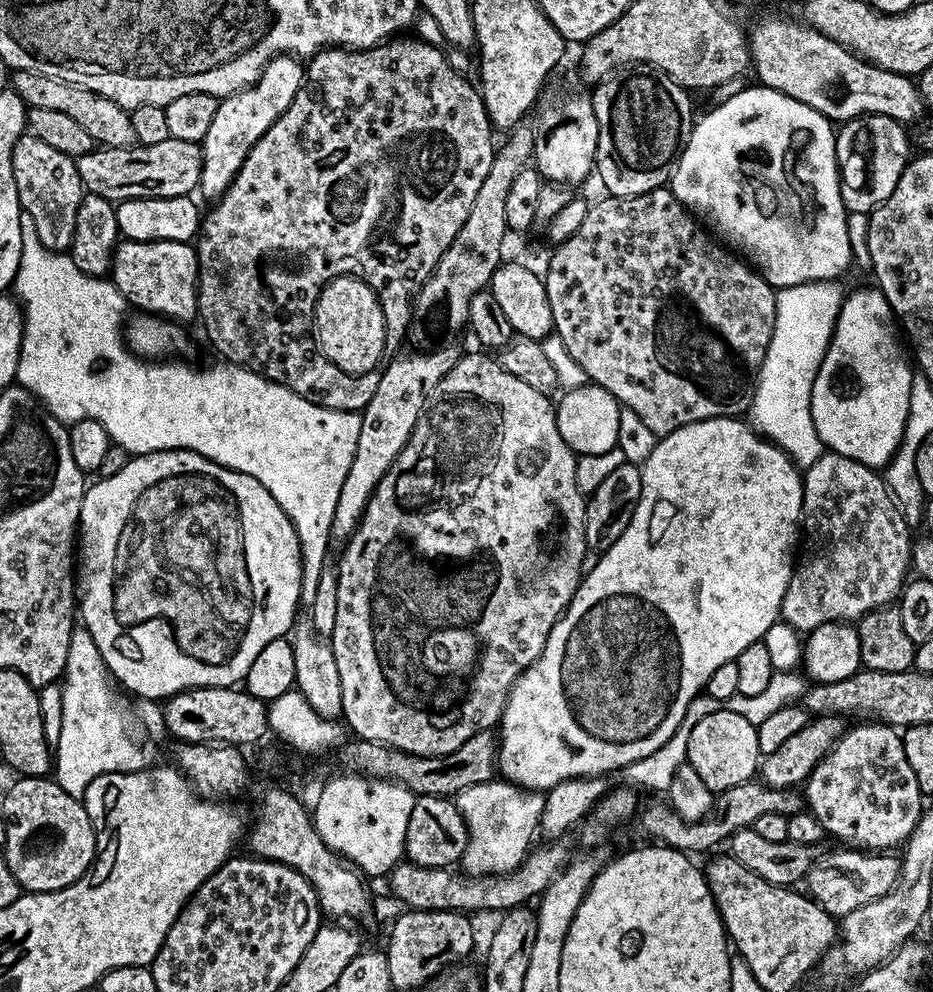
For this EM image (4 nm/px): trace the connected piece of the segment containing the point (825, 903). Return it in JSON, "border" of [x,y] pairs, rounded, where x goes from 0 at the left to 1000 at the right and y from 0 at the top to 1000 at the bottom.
{"border":[[[905,857],[880,862],[864,884],[865,902],[880,911],[894,925],[904,925],[911,917],[945,905],[960,891],[965,884],[965,867],[956,861],[936,861],[930,857]]]}

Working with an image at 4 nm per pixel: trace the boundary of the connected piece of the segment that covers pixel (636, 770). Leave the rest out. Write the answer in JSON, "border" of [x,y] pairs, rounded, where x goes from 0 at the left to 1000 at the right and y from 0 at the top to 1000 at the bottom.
{"border":[[[830,675],[826,679],[824,691],[817,696],[816,700],[795,701],[789,699],[778,706],[761,704],[758,700],[746,702],[741,706],[740,712],[736,713],[735,720],[728,730],[727,736],[722,738],[715,748],[710,753],[706,753],[701,760],[693,761],[692,764],[685,765],[684,768],[675,769],[668,775],[667,780],[672,784],[670,787],[674,791],[688,796],[689,794],[697,794],[714,798],[727,773],[736,769],[740,737],[744,736],[744,733],[748,732],[758,721],[768,719],[770,716],[786,716],[789,720],[793,720],[795,724],[800,724],[805,730],[812,732],[825,724],[825,721],[830,720],[832,716],[836,716],[838,712],[856,707],[867,693],[867,686],[856,676]]]}

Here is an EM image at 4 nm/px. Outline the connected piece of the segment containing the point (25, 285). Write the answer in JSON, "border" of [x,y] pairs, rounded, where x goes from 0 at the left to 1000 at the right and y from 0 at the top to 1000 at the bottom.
{"border":[[[24,217],[24,260],[19,268],[19,276],[15,283],[15,298],[19,303],[26,321],[26,340],[21,346],[21,364],[17,370],[16,386],[23,391],[35,395],[51,412],[58,421],[68,423],[70,428],[76,429],[86,423],[100,423],[109,425],[114,429],[114,438],[120,443],[121,449],[125,452],[134,452],[141,460],[155,460],[162,456],[181,456],[183,452],[199,452],[204,456],[211,456],[213,460],[220,460],[222,464],[228,464],[230,468],[236,468],[239,472],[245,472],[259,478],[268,478],[302,510],[302,514],[311,522],[315,534],[322,543],[322,561],[328,573],[339,575],[333,578],[332,583],[327,584],[326,592],[322,594],[323,610],[333,613],[338,606],[341,596],[344,579],[341,574],[346,572],[347,557],[353,557],[352,543],[354,542],[354,526],[358,522],[358,510],[362,510],[362,498],[367,494],[367,486],[371,486],[371,478],[375,474],[375,466],[379,466],[379,454],[384,450],[384,433],[386,432],[386,415],[363,415],[346,411],[340,407],[334,407],[328,401],[315,397],[307,389],[295,387],[293,383],[286,383],[283,379],[270,375],[267,371],[259,371],[256,367],[245,367],[235,365],[227,367],[224,371],[205,371],[202,367],[184,367],[189,365],[164,365],[159,361],[151,361],[146,356],[140,355],[135,346],[135,339],[131,332],[135,327],[135,303],[133,297],[126,293],[119,281],[106,278],[93,278],[79,268],[76,257],[49,252],[45,244],[41,244],[41,236],[36,232],[36,224],[27,217]]]}

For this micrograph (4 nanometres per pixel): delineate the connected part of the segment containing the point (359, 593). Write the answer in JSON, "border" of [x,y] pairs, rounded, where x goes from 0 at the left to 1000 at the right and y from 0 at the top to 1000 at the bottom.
{"border":[[[514,353],[509,354],[504,356],[503,359],[494,358],[490,362],[489,368],[478,377],[478,381],[474,381],[471,392],[466,396],[457,418],[446,426],[446,431],[439,438],[431,458],[427,458],[422,470],[418,470],[418,474],[414,474],[414,478],[409,482],[409,486],[405,486],[405,490],[388,518],[386,529],[382,531],[379,538],[363,557],[363,560],[365,560],[364,565],[362,564],[360,575],[362,579],[362,620],[358,626],[358,635],[354,642],[354,648],[358,655],[358,667],[362,667],[362,683],[367,683],[367,726],[370,726],[377,733],[378,743],[395,746],[402,750],[413,750],[416,754],[426,754],[445,762],[482,760],[482,756],[491,756],[491,752],[495,752],[495,748],[499,748],[499,744],[504,744],[513,738],[531,735],[535,731],[536,723],[539,722],[540,713],[544,707],[544,699],[549,696],[549,691],[553,689],[558,677],[579,662],[585,647],[589,643],[589,637],[594,635],[594,631],[600,626],[601,621],[609,614],[609,609],[615,603],[617,593],[624,584],[624,574],[627,572],[626,556],[629,557],[631,555],[630,547],[628,546],[628,534],[626,533],[628,500],[627,497],[620,494],[617,489],[617,466],[620,460],[618,457],[613,455],[613,451],[605,445],[602,438],[598,433],[593,404],[586,398],[578,396],[577,393],[572,393],[571,390],[553,381],[546,373],[540,372],[531,358],[520,357]]]}

